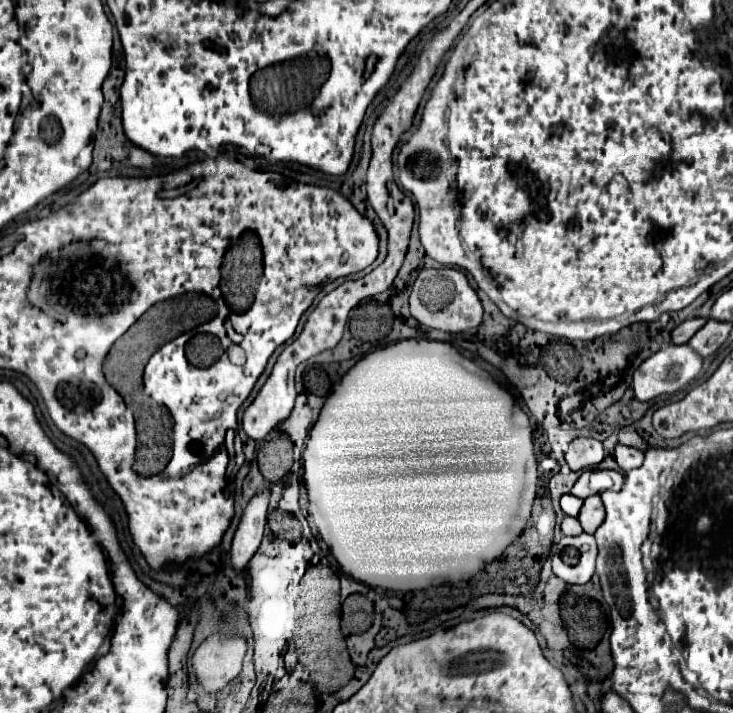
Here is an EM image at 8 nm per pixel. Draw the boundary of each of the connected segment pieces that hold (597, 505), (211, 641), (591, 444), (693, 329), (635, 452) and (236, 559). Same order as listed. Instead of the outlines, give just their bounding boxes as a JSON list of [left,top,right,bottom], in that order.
[[579,495,605,533],[191,633,245,693],[565,439,605,471],[671,317,707,345],[615,445,643,471],[231,493,269,573]]

